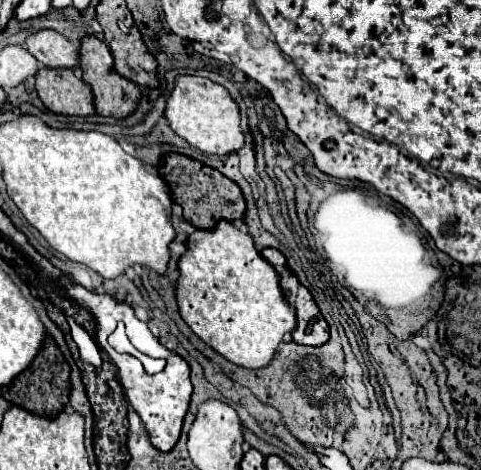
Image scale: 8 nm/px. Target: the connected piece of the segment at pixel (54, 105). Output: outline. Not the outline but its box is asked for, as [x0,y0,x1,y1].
[35,69,95,117]

